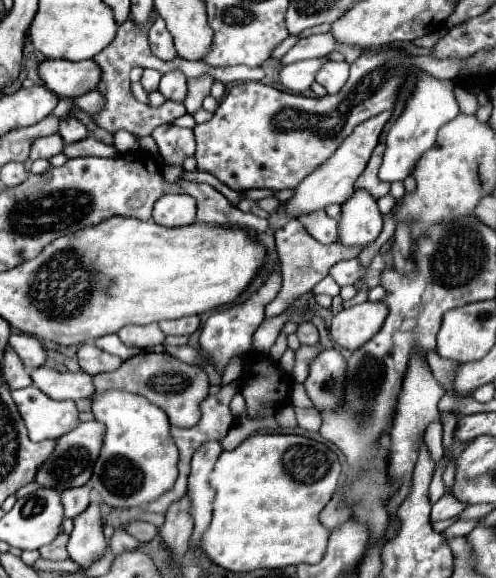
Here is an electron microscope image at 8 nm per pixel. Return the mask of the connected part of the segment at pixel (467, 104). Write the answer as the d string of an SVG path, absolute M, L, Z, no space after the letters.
M456 87L456 89L454 89L454 95L456 95L456 99L458 99L460 111L464 111L464 113L474 113L474 111L476 111L478 101L476 101L476 97L474 97L472 93L468 93L468 91L462 89L462 87Z

